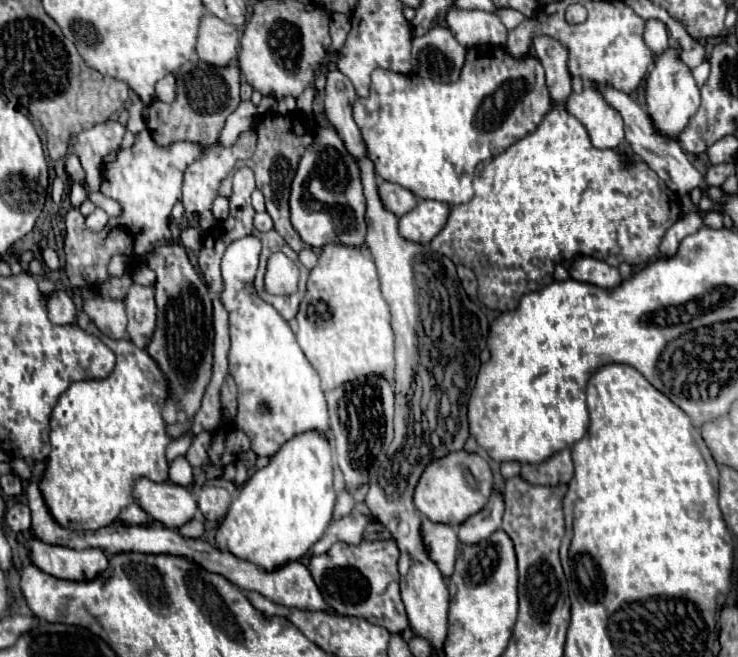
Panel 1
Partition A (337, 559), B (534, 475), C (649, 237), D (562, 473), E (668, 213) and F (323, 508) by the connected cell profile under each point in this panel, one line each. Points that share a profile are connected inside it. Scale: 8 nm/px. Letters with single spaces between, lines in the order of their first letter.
A
B D
C E
F

